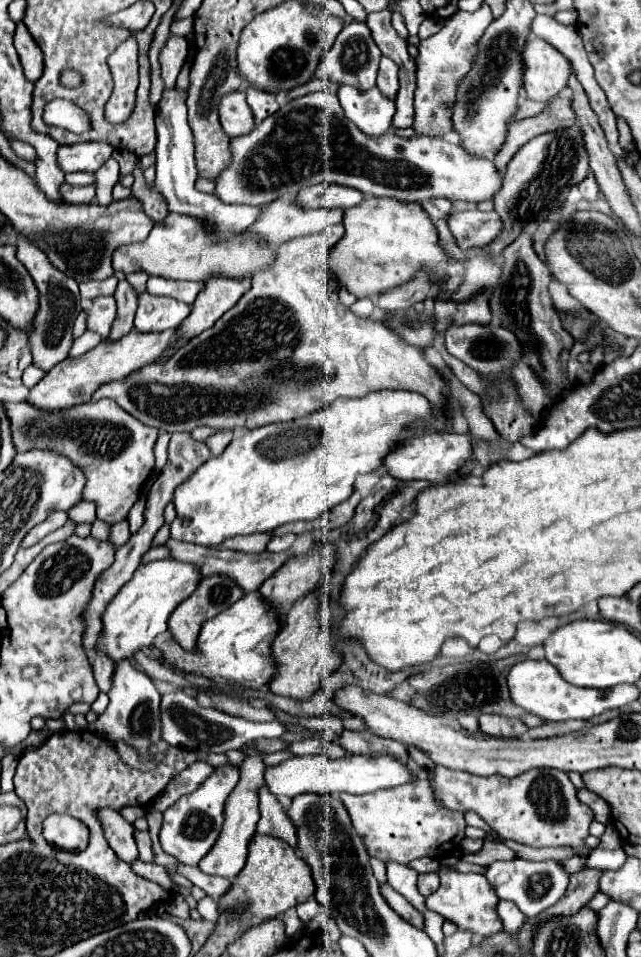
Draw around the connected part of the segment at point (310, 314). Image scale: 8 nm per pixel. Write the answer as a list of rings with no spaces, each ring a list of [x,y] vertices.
[[[335,224],[323,232],[299,236],[281,244],[277,248],[275,266],[257,272],[253,276],[253,286],[213,328],[181,346],[165,364],[153,362],[129,374],[123,382],[115,380],[113,384],[103,384],[91,400],[111,398],[143,424],[173,434],[191,432],[195,426],[211,426],[217,430],[233,430],[235,426],[259,428],[309,416],[341,396],[361,398],[379,390],[411,390],[433,400],[433,420],[415,420],[409,424],[409,430],[413,434],[445,432],[451,420],[445,422],[441,412],[445,412],[445,394],[449,394],[449,390],[441,372],[425,358],[425,352],[405,344],[387,324],[359,318],[339,302],[341,284],[329,268],[329,252],[341,236],[345,236],[343,224]]]

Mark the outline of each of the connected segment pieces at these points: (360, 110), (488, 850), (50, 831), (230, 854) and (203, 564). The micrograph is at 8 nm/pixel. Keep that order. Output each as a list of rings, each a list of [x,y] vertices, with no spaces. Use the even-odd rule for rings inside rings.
[[[339,86],[337,98],[345,110],[345,116],[353,120],[365,134],[381,136],[389,132],[395,104],[387,100],[377,88],[361,92],[353,86]]]
[[[485,836],[485,842],[483,842],[483,848],[475,854],[465,854],[463,860],[467,862],[473,862],[473,864],[481,864],[481,866],[489,866],[497,860],[509,860],[509,858],[517,858],[517,854],[507,848],[503,842],[491,838],[491,836]]]
[[[65,814],[47,816],[43,822],[45,840],[61,850],[85,850],[89,842],[89,830],[77,818]]]
[[[249,750],[247,752],[247,760],[239,766],[241,778],[237,788],[233,790],[233,794],[229,796],[227,804],[225,804],[225,824],[223,824],[223,832],[219,836],[219,840],[215,842],[215,846],[211,848],[211,852],[199,862],[199,868],[205,874],[217,874],[223,878],[233,880],[245,866],[245,858],[247,858],[247,844],[251,840],[251,836],[255,834],[255,824],[259,820],[259,798],[257,798],[257,788],[263,786],[263,772],[265,772],[265,764],[261,762],[261,752],[257,750]]]
[[[169,538],[165,542],[165,546],[171,552],[173,560],[179,562],[189,562],[193,566],[199,568],[199,572],[203,576],[211,576],[211,574],[225,574],[229,578],[233,578],[245,592],[255,592],[259,590],[259,586],[271,578],[291,556],[291,550],[273,554],[273,552],[259,552],[259,554],[247,554],[247,552],[235,552],[235,550],[217,550],[217,548],[207,548],[207,546],[197,546],[197,544],[185,544],[185,542],[177,542],[173,538]]]

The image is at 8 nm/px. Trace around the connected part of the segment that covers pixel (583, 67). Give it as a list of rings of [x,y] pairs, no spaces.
[[[537,16],[537,18],[533,20],[533,24],[531,24],[531,32],[533,32],[535,36],[543,38],[545,42],[549,42],[551,46],[555,46],[559,52],[563,52],[563,56],[571,62],[577,80],[581,82],[583,90],[585,90],[587,96],[589,96],[589,104],[591,104],[593,112],[599,116],[599,124],[601,124],[601,128],[603,128],[603,132],[605,132],[605,138],[607,138],[607,142],[609,142],[609,146],[613,148],[613,144],[619,144],[619,134],[617,134],[617,126],[615,126],[615,114],[613,114],[613,110],[609,108],[609,102],[607,102],[607,98],[605,98],[605,92],[599,88],[599,84],[597,84],[597,80],[595,80],[595,76],[593,76],[593,66],[591,66],[591,62],[589,62],[589,58],[587,58],[587,52],[585,52],[585,48],[583,48],[581,34],[577,32],[577,28],[575,28],[575,26],[563,26],[563,24],[559,24],[559,22],[557,22],[555,18],[551,18],[551,16]]]

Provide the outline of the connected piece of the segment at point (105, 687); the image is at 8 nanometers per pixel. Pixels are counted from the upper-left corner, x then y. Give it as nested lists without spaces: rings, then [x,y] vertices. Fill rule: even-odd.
[[[97,654],[95,662],[93,662],[93,676],[95,676],[95,682],[97,682],[101,692],[109,692],[111,690],[113,674],[115,674],[115,664],[111,664],[109,658]]]

